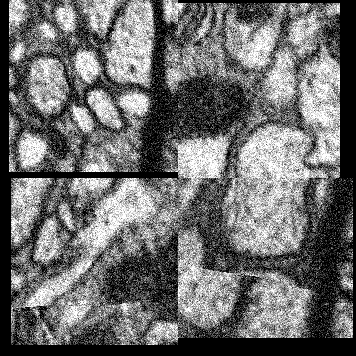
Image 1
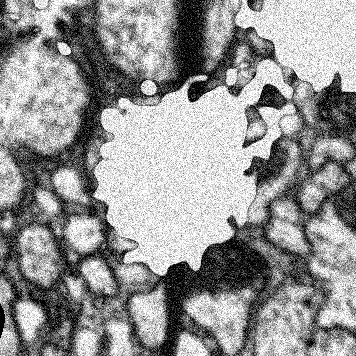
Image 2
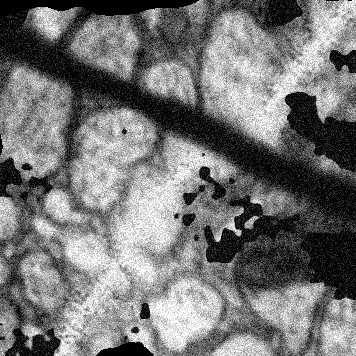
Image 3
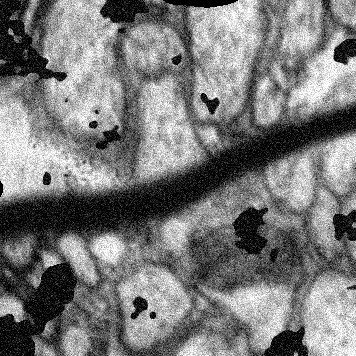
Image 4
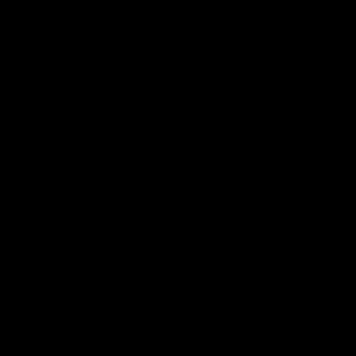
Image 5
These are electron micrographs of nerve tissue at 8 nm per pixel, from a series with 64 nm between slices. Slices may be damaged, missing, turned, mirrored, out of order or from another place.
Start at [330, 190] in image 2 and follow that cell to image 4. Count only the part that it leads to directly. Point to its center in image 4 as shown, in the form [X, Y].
[338, 166]

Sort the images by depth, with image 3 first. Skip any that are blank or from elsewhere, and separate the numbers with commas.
3, 2, 1, 4

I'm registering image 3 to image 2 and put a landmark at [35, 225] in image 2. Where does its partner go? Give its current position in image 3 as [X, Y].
[33, 251]

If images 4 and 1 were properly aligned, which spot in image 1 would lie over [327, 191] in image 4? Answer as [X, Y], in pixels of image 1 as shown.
[286, 55]

